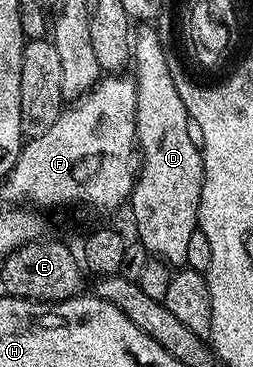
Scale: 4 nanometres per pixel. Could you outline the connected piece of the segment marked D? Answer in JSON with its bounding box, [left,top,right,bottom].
[128,27,204,267]

